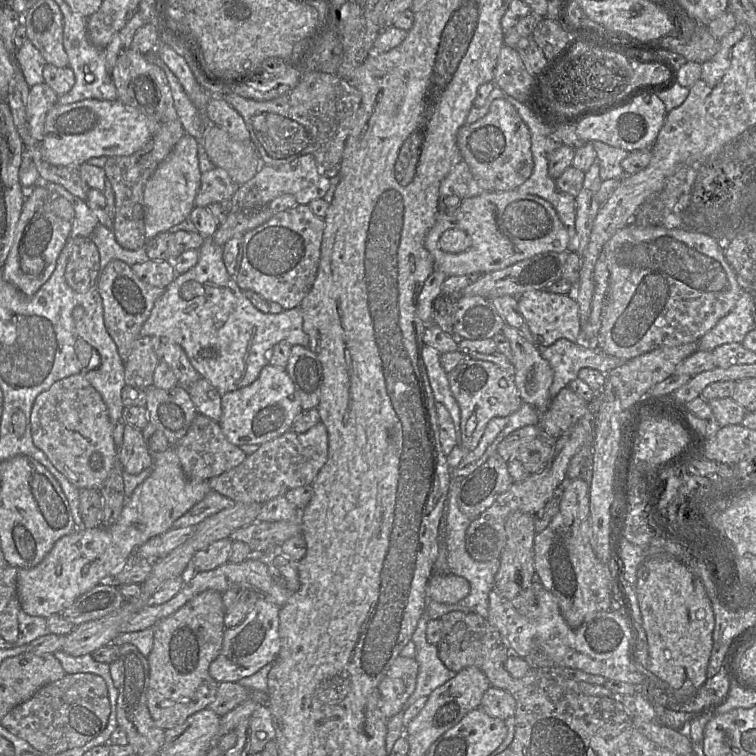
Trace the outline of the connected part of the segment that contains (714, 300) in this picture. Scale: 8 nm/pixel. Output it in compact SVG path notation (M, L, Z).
M629 223L619 229L603 246L602 254L610 273L608 289L605 295L602 313L601 328L594 340L593 346L607 355L630 360L656 348L664 346L679 346L691 342L698 342L716 323L728 314L742 295L742 288L737 280L737 274L724 256L724 251L716 238L706 233L682 226L642 226Z

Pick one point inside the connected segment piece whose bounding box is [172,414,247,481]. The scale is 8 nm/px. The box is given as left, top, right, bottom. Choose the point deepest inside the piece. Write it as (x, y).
(204, 452)

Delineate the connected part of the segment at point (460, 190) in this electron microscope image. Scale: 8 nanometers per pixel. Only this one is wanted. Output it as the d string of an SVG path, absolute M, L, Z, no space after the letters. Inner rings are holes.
M462 160L451 169L440 184L438 212L447 211L447 206L444 202L447 196L455 195L462 200L480 195L483 192L473 177L469 166Z

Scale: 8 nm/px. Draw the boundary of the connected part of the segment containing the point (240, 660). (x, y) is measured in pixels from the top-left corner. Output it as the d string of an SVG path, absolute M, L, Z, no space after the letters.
M261 596L240 624L231 629L226 628L221 651L209 666L209 675L218 683L238 682L273 662L281 647L278 630L280 609Z

